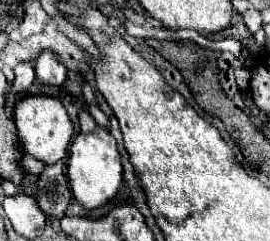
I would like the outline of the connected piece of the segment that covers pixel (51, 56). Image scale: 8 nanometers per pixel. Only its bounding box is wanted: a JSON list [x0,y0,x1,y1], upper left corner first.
[34,50,66,86]

